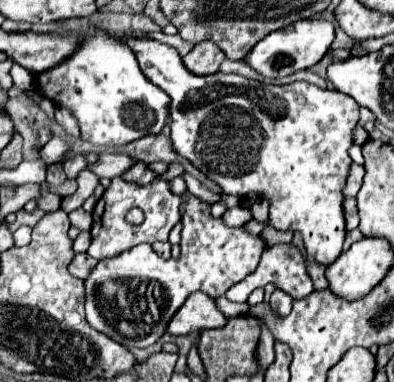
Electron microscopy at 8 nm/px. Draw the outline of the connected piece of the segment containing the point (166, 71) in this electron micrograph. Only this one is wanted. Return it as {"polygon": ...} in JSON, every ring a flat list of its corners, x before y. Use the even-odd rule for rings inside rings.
{"polygon":[[123,37,123,41,135,51,137,61,141,71,147,75,149,81,153,81,157,87,161,87,169,97,171,97,171,109,169,109,169,117,171,117,171,143,177,155,185,157,187,161,191,161,201,173,205,173,211,181,215,181,223,193,227,195,237,195,237,197,247,197,247,195,255,195,257,199,269,199,269,223,279,229,279,231,299,231,305,239,305,249,307,249,307,259,315,259,323,265,329,265,331,261,335,261,341,255,341,247,345,241,345,211,343,211,343,181,347,181,347,169,351,169,351,157,349,157,349,149,353,147,353,133,355,127,359,123,359,103,345,95,339,93,337,89,321,89,317,85,311,83,289,83,289,85,267,85,267,83,259,83,259,81,251,81,247,77,241,75,223,75,223,73,215,73,215,75,193,75,191,71,187,71,187,67,183,65,183,59,179,55,177,49,159,43,159,41,151,41,151,39,131,39,131,37]]}

